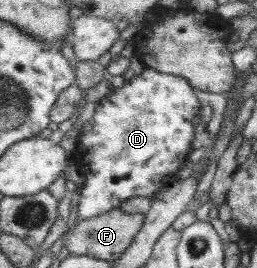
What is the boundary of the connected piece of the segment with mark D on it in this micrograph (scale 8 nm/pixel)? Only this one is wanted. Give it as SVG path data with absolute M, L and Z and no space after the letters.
M144 68L139 75L125 81L121 88L114 89L111 96L99 100L95 107L95 115L93 119L91 119L91 121L85 121L82 125L82 131L81 135L78 137L76 152L72 155L72 159L77 162L79 172L81 172L84 177L82 195L78 197L79 203L77 203L78 221L83 221L83 219L89 219L90 217L95 217L107 213L107 211L120 208L127 199L137 197L152 198L162 188L172 184L176 180L175 175L177 175L180 169L184 166L185 160L189 157L192 151L191 143L194 139L196 130L195 125L193 125L193 119L197 117L197 113L199 113L201 107L202 105L199 103L199 99L195 96L194 87L191 86L185 77L166 74L153 68Z

